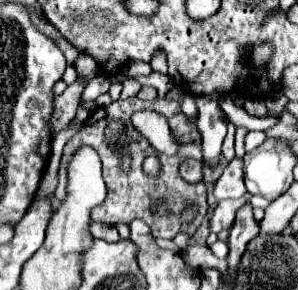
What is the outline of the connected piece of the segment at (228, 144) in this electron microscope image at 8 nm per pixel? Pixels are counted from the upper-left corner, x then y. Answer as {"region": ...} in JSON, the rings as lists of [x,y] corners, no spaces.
{"region":[[[230,125],[227,130],[227,135],[224,138],[222,144],[222,155],[228,160],[231,161],[235,158],[235,133],[236,127]]]}

